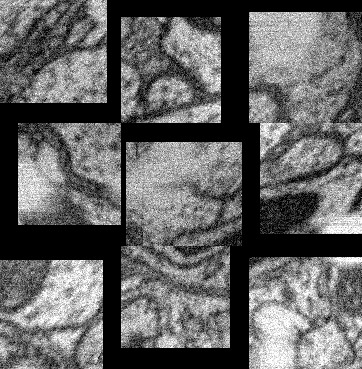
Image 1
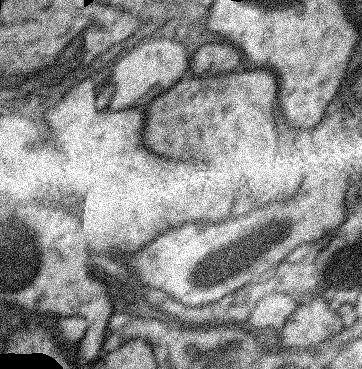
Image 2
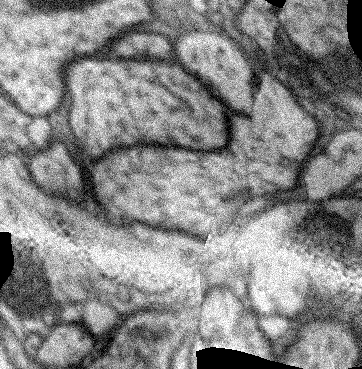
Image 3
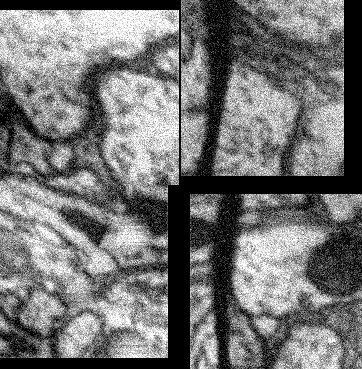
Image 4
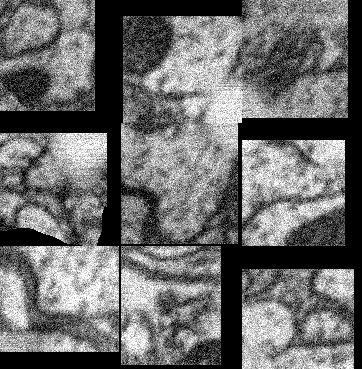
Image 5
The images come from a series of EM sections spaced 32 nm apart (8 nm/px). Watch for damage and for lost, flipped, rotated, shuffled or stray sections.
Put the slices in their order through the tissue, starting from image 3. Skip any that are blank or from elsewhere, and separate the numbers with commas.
3, 4, 2, 5, 1

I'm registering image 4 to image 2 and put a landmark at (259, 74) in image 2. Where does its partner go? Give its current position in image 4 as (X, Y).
(124, 76)

